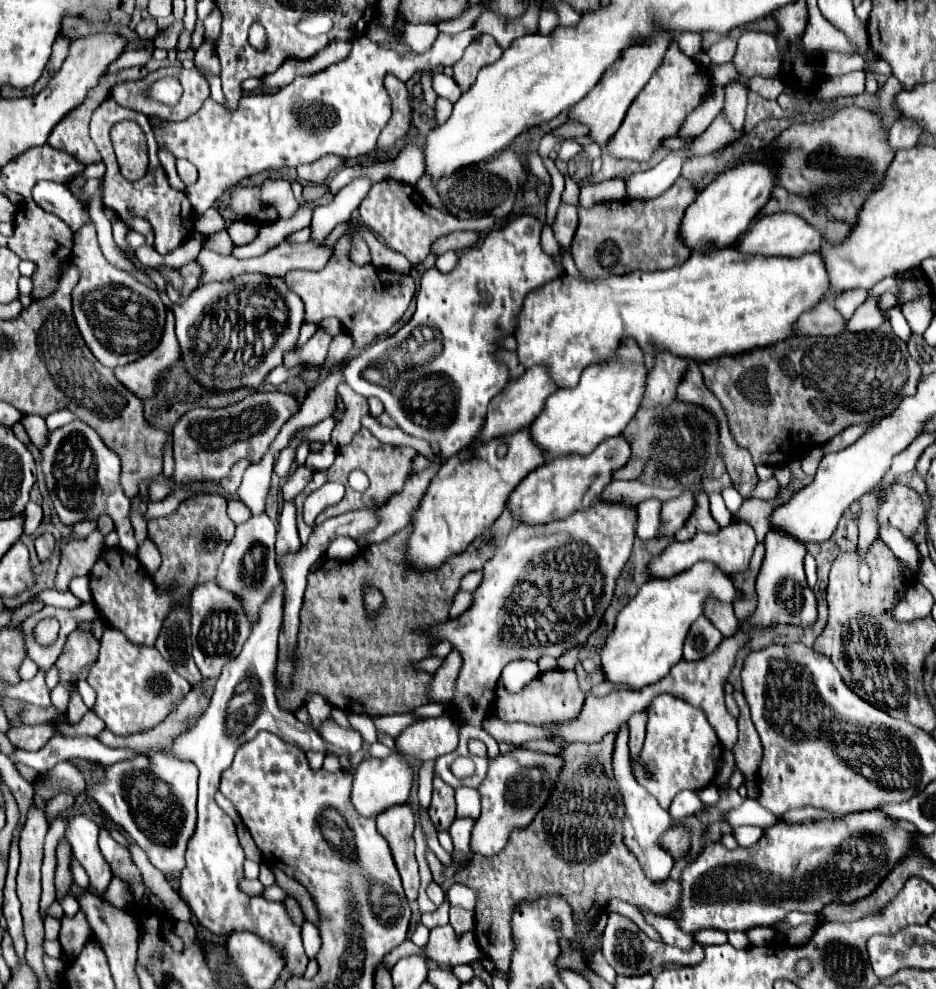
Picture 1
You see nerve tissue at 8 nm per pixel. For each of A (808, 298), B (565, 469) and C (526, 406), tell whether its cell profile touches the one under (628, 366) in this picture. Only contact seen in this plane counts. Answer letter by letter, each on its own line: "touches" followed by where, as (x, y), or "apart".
A: touches (611, 358)
B: touches (589, 452)
C: touches (544, 406)

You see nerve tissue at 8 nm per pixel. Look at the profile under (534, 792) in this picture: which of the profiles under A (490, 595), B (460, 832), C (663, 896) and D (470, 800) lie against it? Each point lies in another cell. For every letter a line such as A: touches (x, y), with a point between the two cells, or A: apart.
A: touches (487, 770)
B: touches (470, 836)
C: touches (532, 819)
D: touches (481, 804)

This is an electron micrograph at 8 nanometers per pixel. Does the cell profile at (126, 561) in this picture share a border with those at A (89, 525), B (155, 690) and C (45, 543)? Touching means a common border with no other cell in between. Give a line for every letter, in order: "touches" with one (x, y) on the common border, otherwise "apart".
A: apart
B: touches (128, 637)
C: apart

